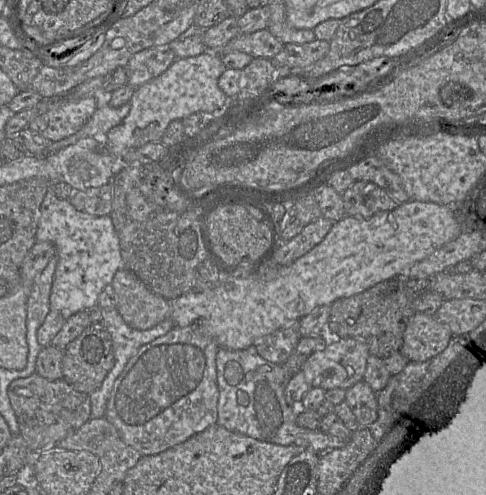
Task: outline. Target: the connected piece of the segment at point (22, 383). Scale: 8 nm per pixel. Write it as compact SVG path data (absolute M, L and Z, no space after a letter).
M35 372L26 378L13 380L8 387L8 396L19 424L19 434L33 453L43 453L56 448L59 441L91 419L90 396L76 391L64 378L48 380Z

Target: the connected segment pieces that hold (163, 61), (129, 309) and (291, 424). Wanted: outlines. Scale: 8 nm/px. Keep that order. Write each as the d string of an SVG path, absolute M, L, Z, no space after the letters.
M169 44L134 54L126 66L127 84L134 89L138 88L166 71L175 59L175 53L169 48Z
M118 270L111 285L116 295L116 309L129 327L148 330L171 318L170 302L153 293L130 270Z
M254 345L243 350L219 348L216 355L217 424L259 441L277 445L297 445L304 450L323 454L346 445L341 440L318 430L310 430L296 423L296 408L285 398L286 373L279 364L263 359Z

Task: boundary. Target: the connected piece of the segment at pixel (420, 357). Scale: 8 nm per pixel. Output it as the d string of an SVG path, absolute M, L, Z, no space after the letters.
M414 313L406 325L399 352L409 361L425 361L440 354L453 336L449 326L437 320L435 315Z

